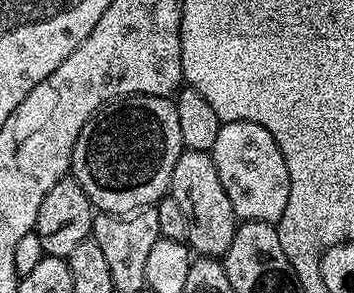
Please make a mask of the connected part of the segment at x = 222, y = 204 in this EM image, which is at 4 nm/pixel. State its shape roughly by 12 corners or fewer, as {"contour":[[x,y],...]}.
{"contour":[[183,150],[169,196],[186,244],[222,258],[237,218],[210,153]]}

